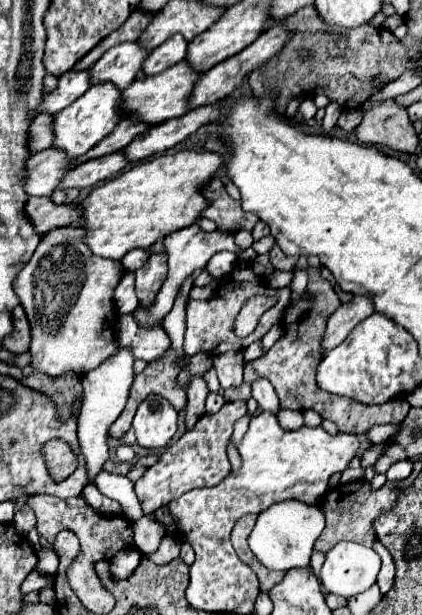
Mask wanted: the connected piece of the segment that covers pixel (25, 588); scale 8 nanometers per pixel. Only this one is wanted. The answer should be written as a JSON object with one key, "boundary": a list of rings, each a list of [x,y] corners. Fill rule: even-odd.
{"boundary":[[[32,570],[28,574],[28,578],[22,582],[22,592],[28,594],[28,592],[34,592],[34,590],[42,590],[46,586],[52,586],[52,584],[54,584],[52,574],[40,574],[38,570]]]}

